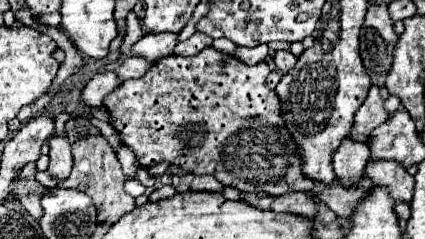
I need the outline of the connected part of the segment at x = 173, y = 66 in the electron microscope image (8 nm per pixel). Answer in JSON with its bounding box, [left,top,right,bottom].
[103,47,373,219]

